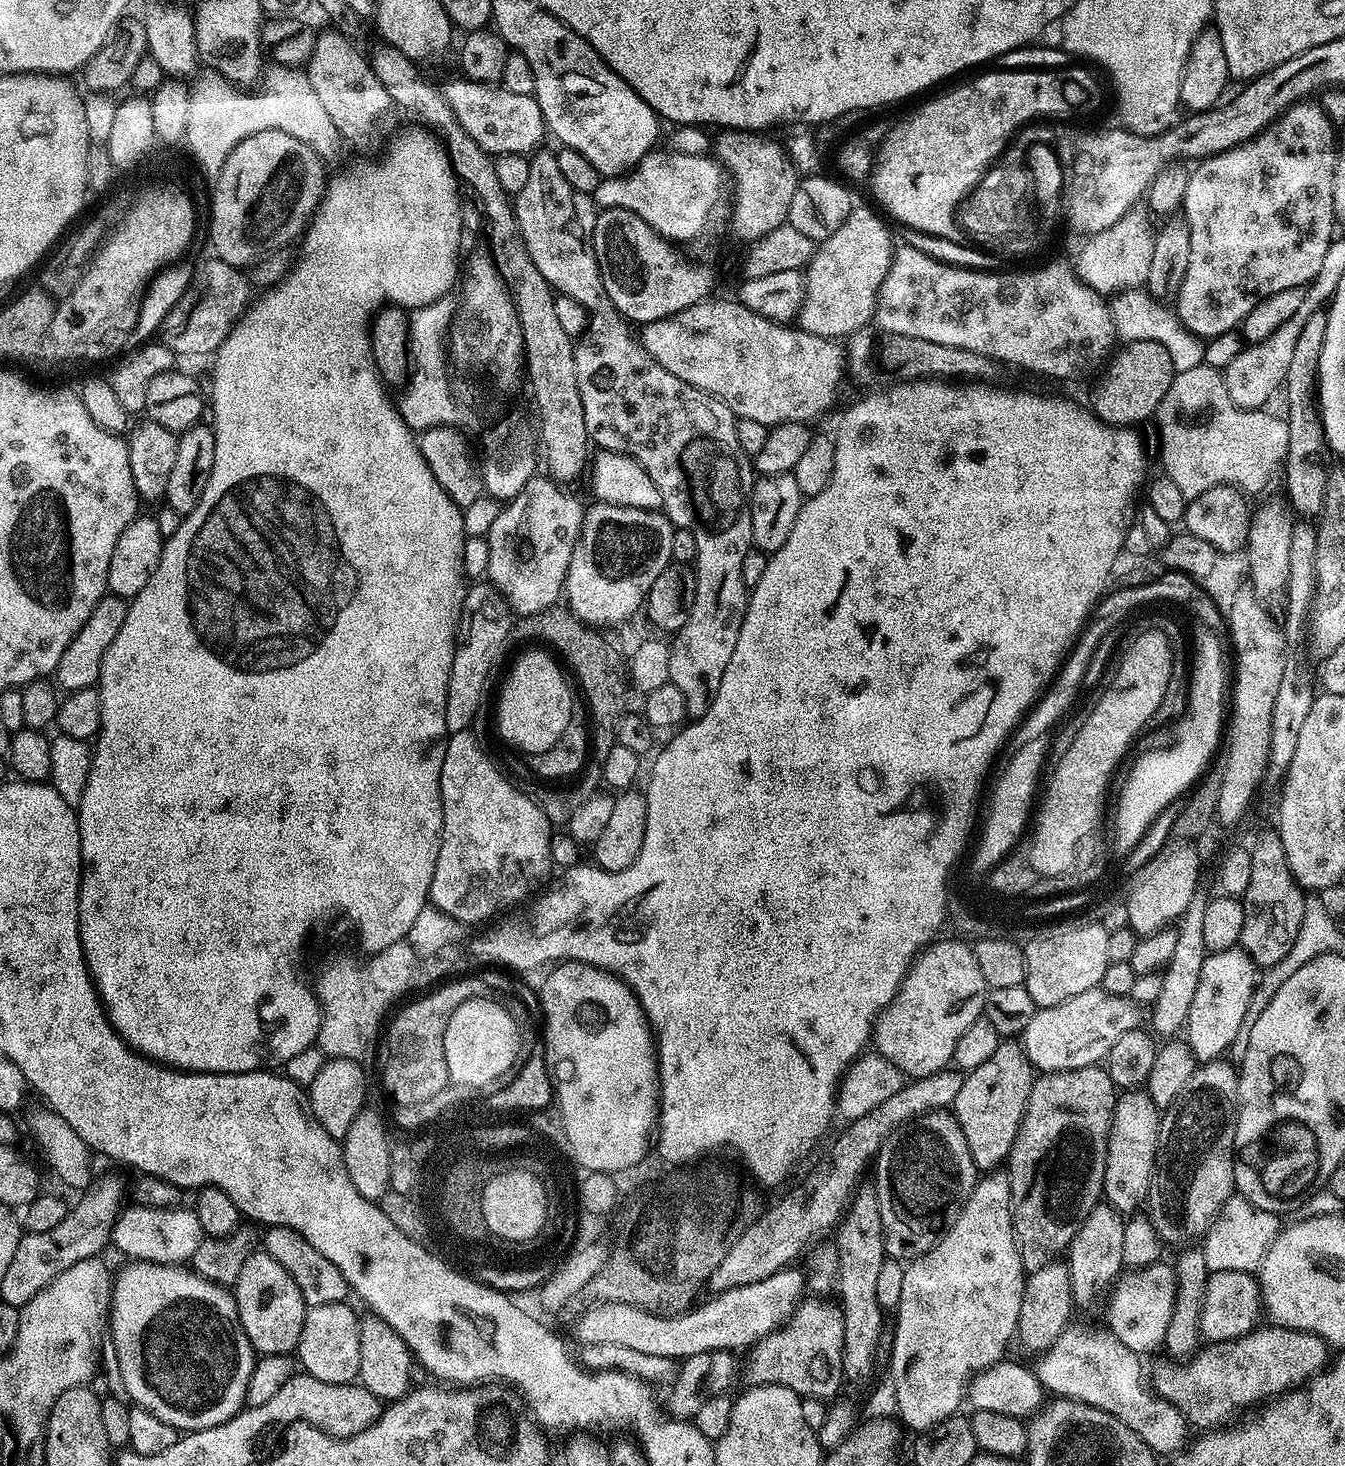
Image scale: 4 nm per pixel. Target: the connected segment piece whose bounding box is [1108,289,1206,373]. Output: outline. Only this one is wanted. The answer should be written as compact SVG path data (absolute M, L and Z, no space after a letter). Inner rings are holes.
M1132 289L1128 292L1117 293L1108 305L1116 335L1123 343L1134 341L1160 342L1172 359L1175 373L1192 370L1205 361L1203 341L1186 330L1179 317L1169 307L1148 295L1147 291Z

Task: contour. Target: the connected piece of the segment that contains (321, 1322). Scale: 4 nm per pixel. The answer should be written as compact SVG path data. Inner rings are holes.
M345 1302L309 1308L302 1322L302 1338L295 1350L299 1367L301 1364L307 1375L322 1382L338 1384L350 1384L359 1377L362 1362L362 1342L359 1341L361 1317L356 1316L350 1305Z

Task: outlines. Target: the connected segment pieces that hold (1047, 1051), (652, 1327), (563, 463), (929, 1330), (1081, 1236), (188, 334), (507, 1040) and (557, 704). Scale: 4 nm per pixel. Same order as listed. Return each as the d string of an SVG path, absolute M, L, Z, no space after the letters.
M1101 987L1091 988L1086 994L1074 994L1074 998L1058 1002L1058 1006L1037 1008L1022 1034L1022 1047L1033 1069L1040 1074L1100 1064L1119 1036L1138 1026L1136 1012L1137 1005L1131 999L1112 996Z
M789 1266L770 1274L770 1278L762 1278L762 1282L750 1282L750 1286L734 1286L734 1290L726 1290L709 1295L705 1304L697 1303L687 1312L679 1312L676 1316L659 1316L650 1314L638 1306L630 1306L622 1302L596 1304L586 1310L578 1321L579 1339L586 1343L605 1343L607 1345L626 1346L639 1353L662 1355L682 1361L703 1352L728 1351L735 1353L738 1348L751 1349L762 1338L776 1332L796 1313L796 1308L806 1296L806 1276L796 1266Z
M383 42L377 43L370 52L370 63L374 74L386 86L386 94L390 94L393 105L400 108L413 121L413 125L419 126L438 137L440 144L448 152L448 158L452 163L452 168L456 172L456 179L460 181L465 189L468 188L477 204L480 205L480 211L484 214L483 235L488 235L487 255L490 257L492 265L498 270L505 288L508 290L508 297L512 300L512 305L516 307L516 320L520 327L521 338L524 340L524 363L526 367L527 385L539 400L539 413L541 415L541 430L538 433L538 441L544 447L544 460L548 463L547 471L551 473L557 481L568 482L568 480L579 474L584 468L584 462L589 461L588 448L590 441L588 431L586 430L586 418L582 414L582 394L578 394L578 370L574 370L574 350L576 345L574 338L566 334L566 329L560 324L554 311L554 290L542 278L538 266L534 266L534 258L530 258L530 250L526 248L526 242L520 233L520 227L516 221L516 210L514 200L506 189L502 188L498 182L497 171L493 157L478 142L474 140L462 128L454 110L448 105L448 99L444 97L443 91L435 88L422 73L419 72L417 61L406 58L402 50L391 48L389 44Z
M996 1170L977 1179L976 1188L943 1236L926 1254L911 1261L902 1277L901 1301L894 1311L896 1333L892 1336L890 1375L897 1390L899 1423L919 1434L957 1415L960 1403L965 1403L972 1377L1005 1359L1004 1351L1008 1343L1013 1343L1026 1273L1012 1232L1012 1191L1007 1171Z
M1101 1202L1086 1214L1086 1222L1074 1234L1072 1243L1068 1245L1066 1263L1070 1274L1070 1290L1072 1303L1084 1308L1091 1306L1095 1300L1103 1301L1109 1295L1121 1275L1124 1263L1122 1262L1122 1234L1124 1233L1125 1217L1111 1208L1107 1202Z
M211 259L201 268L195 269L186 294L182 294L178 306L174 306L174 310L170 310L164 320L162 343L181 357L215 353L220 343L230 334L232 327L239 323L252 300L252 284L245 271L233 264L227 264L225 260Z
M483 996L462 1002L454 1014L444 1035L444 1071L452 1084L464 1090L491 1086L500 1074L513 1065L519 1046L518 1026L510 1018L507 1007L496 998Z
M551 651L548 652L522 653L513 662L512 669L500 688L500 697L496 700L496 724L500 727L501 738L525 754L550 750L550 746L562 738L566 726L574 720L573 685L557 657Z

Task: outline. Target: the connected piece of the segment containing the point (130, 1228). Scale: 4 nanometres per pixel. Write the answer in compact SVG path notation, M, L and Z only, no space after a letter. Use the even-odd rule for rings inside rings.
M128 1206L124 1211L128 1213L125 1216L122 1212L120 1215L124 1217L121 1220L117 1216L116 1221L120 1224L120 1236L111 1236L111 1243L114 1244L120 1240L120 1244L115 1248L117 1253L121 1253L123 1248L128 1248L125 1257L132 1262L143 1262L146 1264L174 1264L183 1265L185 1262L191 1261L194 1250L198 1250L201 1240L205 1239L202 1226L198 1222L195 1211L191 1207L177 1206L175 1208L141 1208L139 1206Z

